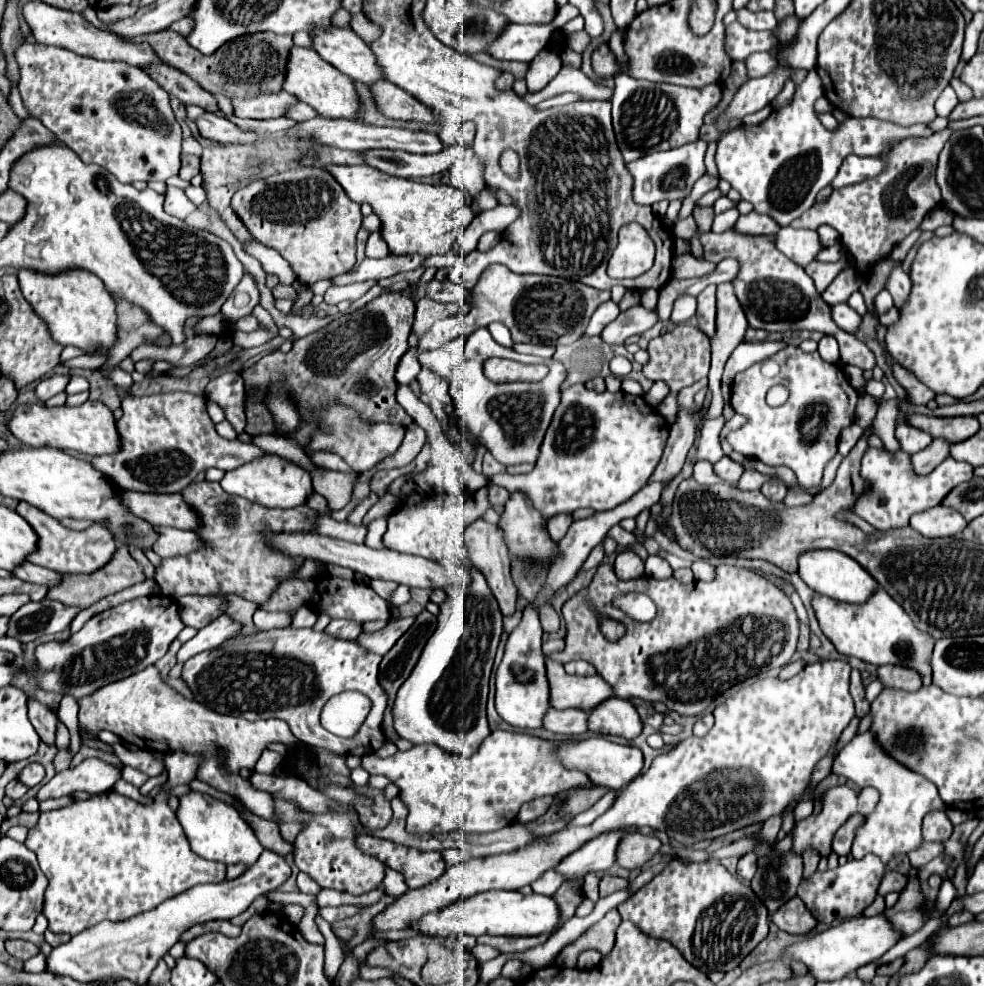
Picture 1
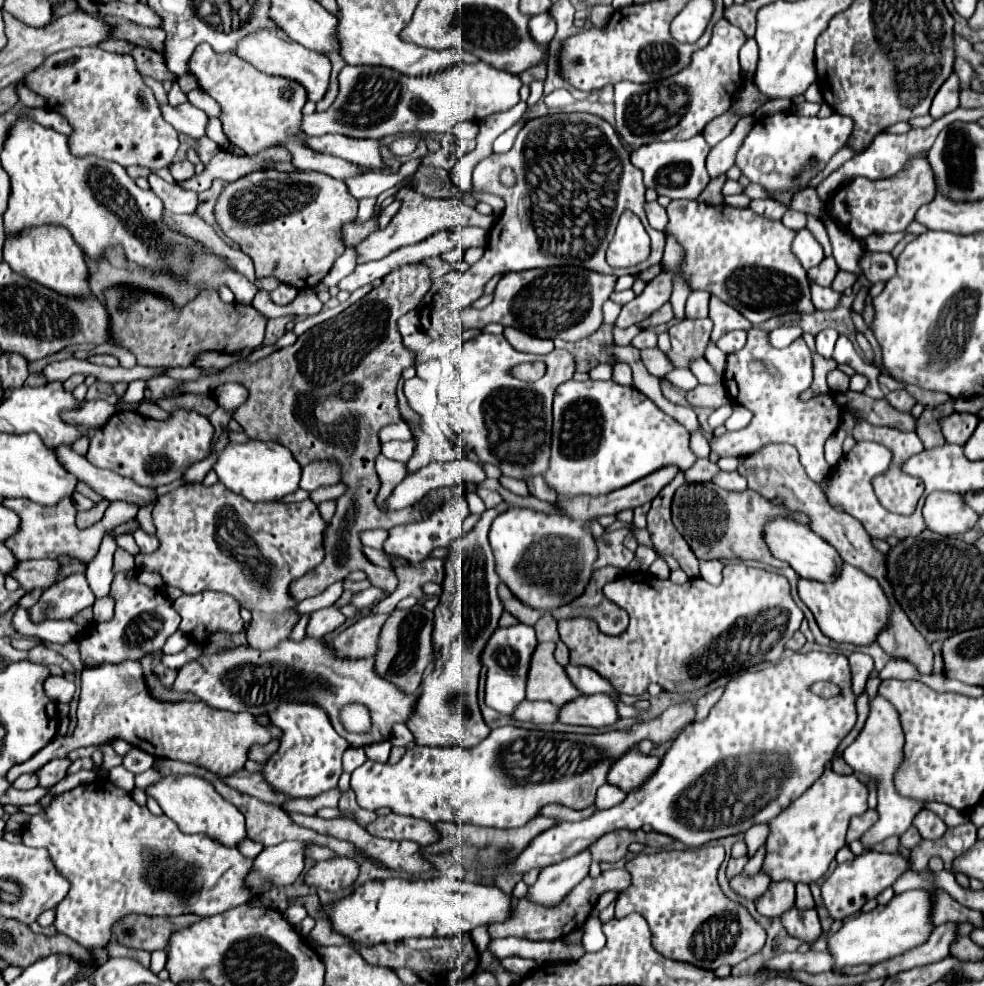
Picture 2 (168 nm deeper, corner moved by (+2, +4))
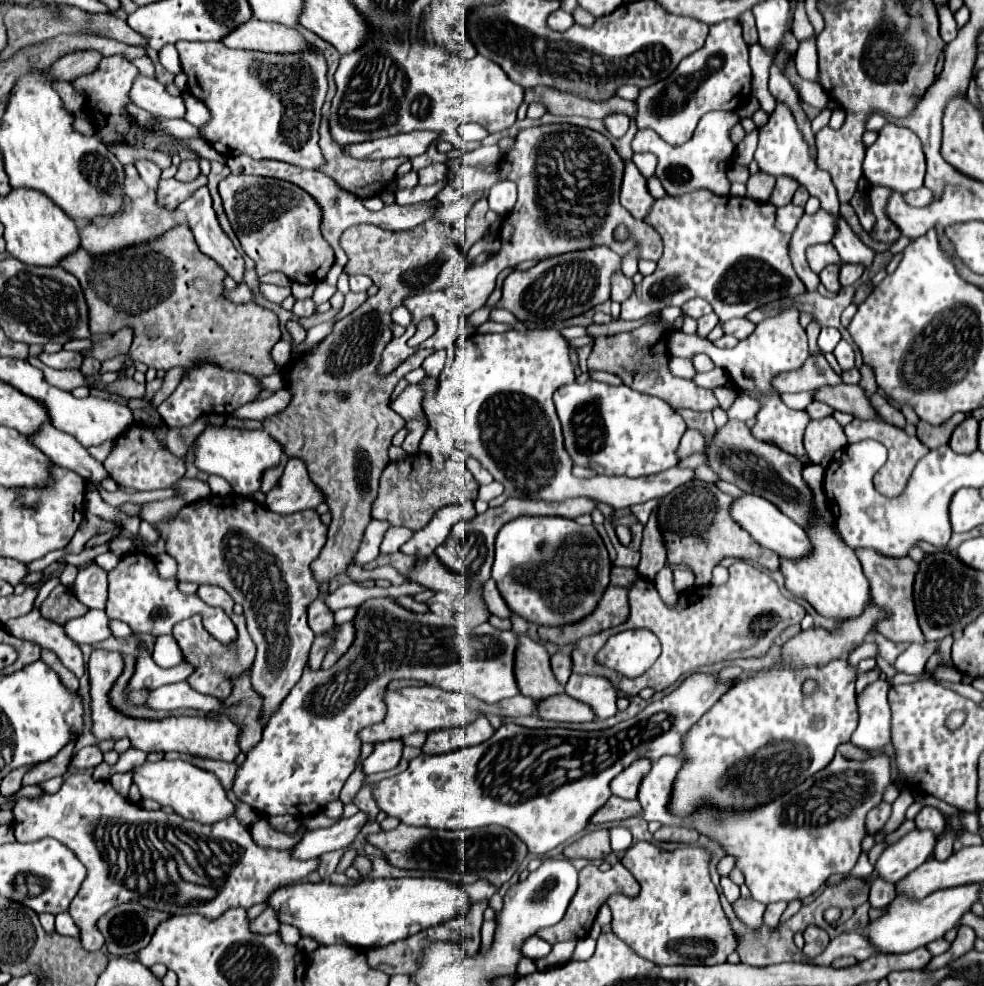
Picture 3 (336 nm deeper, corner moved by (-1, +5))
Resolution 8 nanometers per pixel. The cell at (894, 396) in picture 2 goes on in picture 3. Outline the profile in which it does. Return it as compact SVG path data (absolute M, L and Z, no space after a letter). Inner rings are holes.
M873 394L873 396L871 396L871 404L873 404L873 408L877 410L877 414L879 414L885 422L889 422L889 424L893 424L893 426L899 426L899 428L905 426L905 416L903 416L903 412L901 412L899 408L895 408L895 406L889 402L889 398L885 398L885 396L881 396L881 394Z

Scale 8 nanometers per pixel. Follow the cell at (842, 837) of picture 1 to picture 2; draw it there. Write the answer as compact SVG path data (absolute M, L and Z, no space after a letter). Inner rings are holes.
M868 809L864 815L854 817L854 819L850 821L850 829L848 829L846 841L852 843L852 841L860 839L860 837L862 837L862 835L876 823L876 819L878 819L878 811L876 811L876 809Z

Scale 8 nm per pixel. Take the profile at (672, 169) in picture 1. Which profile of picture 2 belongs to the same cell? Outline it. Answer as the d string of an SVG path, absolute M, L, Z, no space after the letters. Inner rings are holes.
M696 135L686 141L654 141L640 145L640 149L632 151L630 159L644 173L644 185L656 189L658 195L670 199L696 199L710 181L704 165L708 151L710 147L704 137Z

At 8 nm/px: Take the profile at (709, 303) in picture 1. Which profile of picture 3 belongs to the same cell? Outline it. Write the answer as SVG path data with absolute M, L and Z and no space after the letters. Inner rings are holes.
M693 298L693 300L685 302L681 306L681 310L683 310L683 314L689 314L691 318L701 318L703 314L711 314L713 312L711 304L707 304L707 300L703 300L703 298Z

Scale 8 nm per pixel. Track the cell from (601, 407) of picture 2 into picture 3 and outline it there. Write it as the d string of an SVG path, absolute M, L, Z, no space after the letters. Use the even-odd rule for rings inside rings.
M587 380L583 384L571 382L567 386L561 386L553 394L553 402L557 406L557 416L563 426L565 450L569 452L573 464L577 466L587 466L595 470L597 474L605 474L605 476L639 478L639 476L659 474L679 464L677 448L679 448L681 436L687 430L687 424L681 418L681 414L677 414L671 406L667 406L663 400L655 396L635 392L627 386L609 386L605 382Z

